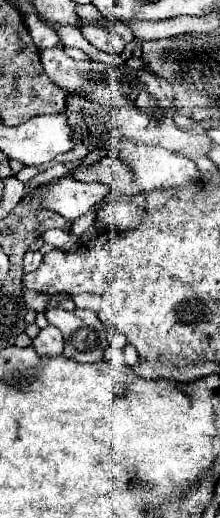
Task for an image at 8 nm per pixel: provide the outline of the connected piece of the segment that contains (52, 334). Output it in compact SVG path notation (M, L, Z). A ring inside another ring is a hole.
M50 324L44 330L40 330L40 334L34 338L32 344L40 356L58 356L64 350L62 332Z

